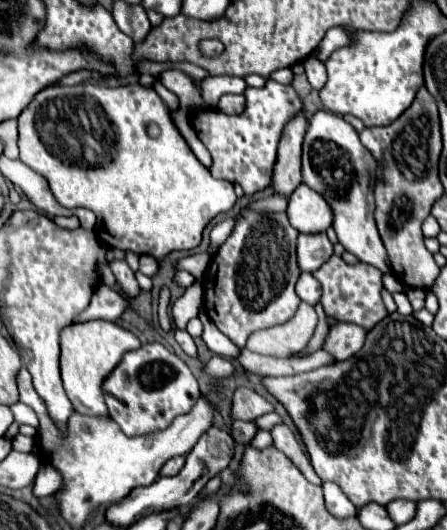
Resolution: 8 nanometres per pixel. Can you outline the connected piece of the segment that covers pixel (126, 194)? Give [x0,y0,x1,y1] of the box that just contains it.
[18,83,238,259]

